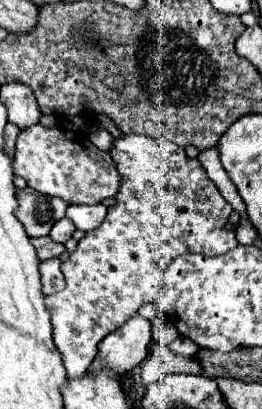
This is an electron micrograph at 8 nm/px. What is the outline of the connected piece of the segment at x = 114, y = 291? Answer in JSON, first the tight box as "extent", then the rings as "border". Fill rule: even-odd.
{"extent":[45,135,237,379],"border":[[[123,135],[119,139],[115,139],[115,145],[113,149],[109,151],[115,165],[117,165],[117,171],[121,175],[121,187],[115,195],[115,205],[107,209],[107,215],[105,215],[105,221],[101,223],[101,227],[85,233],[85,237],[77,243],[77,249],[69,255],[67,261],[61,263],[61,271],[65,275],[65,281],[67,281],[67,287],[55,295],[47,295],[45,297],[45,307],[51,315],[51,325],[53,325],[53,343],[55,347],[59,349],[61,357],[63,357],[63,365],[65,365],[65,371],[67,371],[67,379],[77,379],[81,377],[83,373],[87,373],[91,361],[95,359],[97,355],[97,345],[99,341],[109,335],[111,331],[115,331],[117,327],[121,327],[133,313],[137,313],[137,309],[143,305],[143,303],[151,303],[157,299],[157,295],[161,293],[163,289],[163,275],[165,275],[165,269],[167,265],[171,263],[173,257],[177,255],[183,255],[183,253],[201,253],[201,255],[223,255],[227,251],[231,251],[233,247],[237,247],[237,239],[235,239],[235,231],[227,231],[225,225],[229,221],[229,215],[231,215],[231,205],[221,197],[219,189],[215,187],[215,183],[207,177],[205,169],[201,167],[201,163],[197,159],[189,159],[185,155],[185,151],[181,147],[177,147],[175,143],[167,141],[167,139],[153,139],[153,137],[147,137],[147,135]]]}

